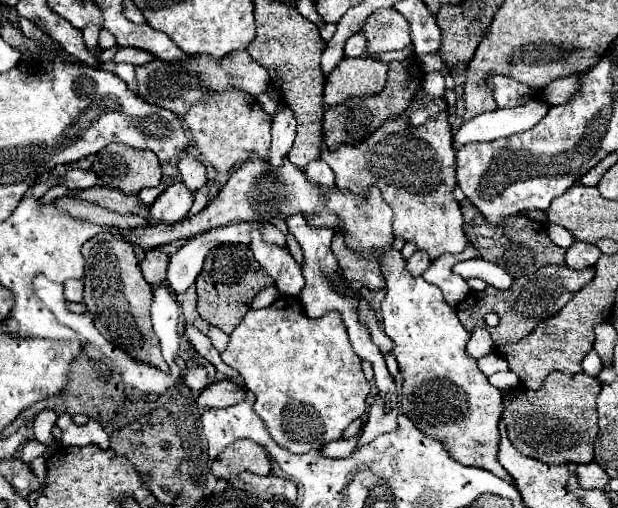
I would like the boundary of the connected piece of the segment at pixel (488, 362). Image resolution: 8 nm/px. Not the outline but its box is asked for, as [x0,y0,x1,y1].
[478,351,508,375]

